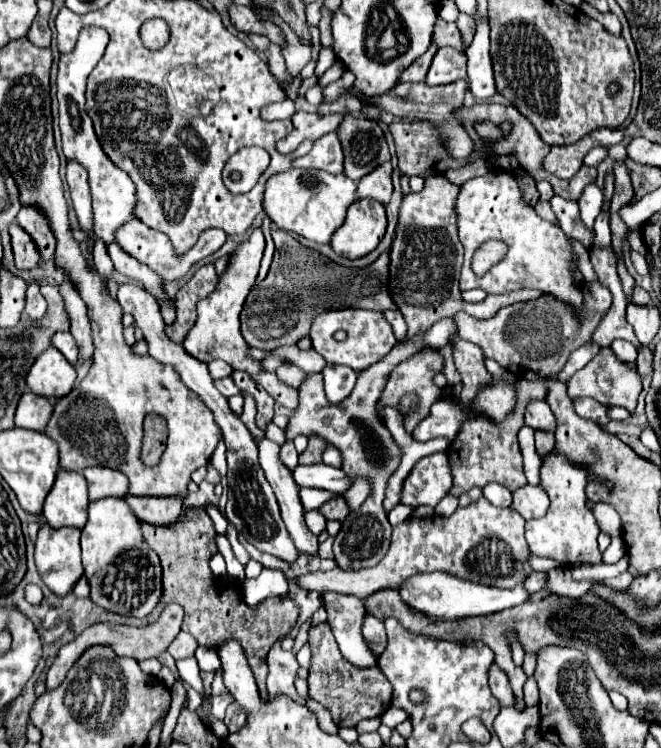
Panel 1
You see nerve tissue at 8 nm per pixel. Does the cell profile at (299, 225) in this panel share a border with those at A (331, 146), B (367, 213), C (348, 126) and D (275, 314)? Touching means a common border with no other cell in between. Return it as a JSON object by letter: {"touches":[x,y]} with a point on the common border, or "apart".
{"A":{"touches":[318,169]},"B":{"touches":[343,222]},"C":{"touches":[349,177]},"D":{"touches":[285,230]}}

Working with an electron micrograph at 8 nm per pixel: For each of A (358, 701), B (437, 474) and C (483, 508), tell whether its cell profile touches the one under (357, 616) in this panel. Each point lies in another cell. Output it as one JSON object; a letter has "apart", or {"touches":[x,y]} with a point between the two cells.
{"A":{"touches":[340,651]},"B":"apart","C":{"touches":[344,594]}}

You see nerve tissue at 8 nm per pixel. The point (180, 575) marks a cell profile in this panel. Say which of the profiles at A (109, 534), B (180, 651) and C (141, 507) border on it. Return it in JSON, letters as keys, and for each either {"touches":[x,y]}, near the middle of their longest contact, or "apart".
{"A":{"touches":[161,569]},"B":{"touches":[191,635]},"C":{"touches":[159,525]}}

